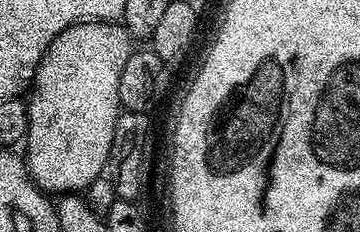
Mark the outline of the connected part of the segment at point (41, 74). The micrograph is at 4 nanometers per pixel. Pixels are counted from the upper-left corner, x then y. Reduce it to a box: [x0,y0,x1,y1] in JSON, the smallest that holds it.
[25,21,133,193]

